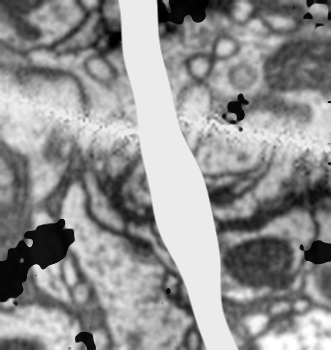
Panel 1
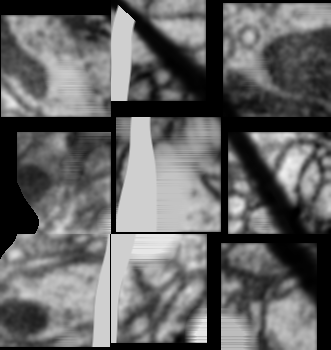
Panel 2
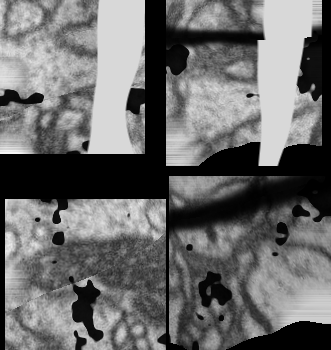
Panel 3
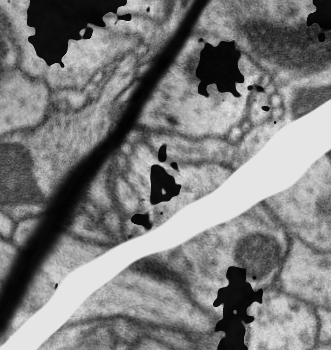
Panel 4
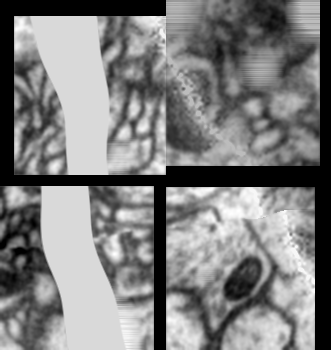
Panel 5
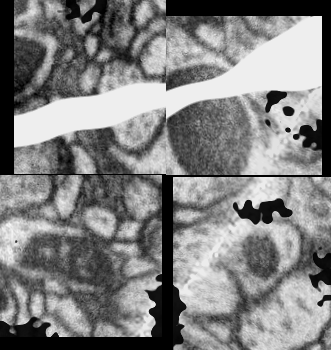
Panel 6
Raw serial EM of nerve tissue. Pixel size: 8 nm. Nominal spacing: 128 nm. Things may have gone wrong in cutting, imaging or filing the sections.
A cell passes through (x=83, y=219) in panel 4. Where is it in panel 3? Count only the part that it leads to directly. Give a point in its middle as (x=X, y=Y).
(x=242, y=69)

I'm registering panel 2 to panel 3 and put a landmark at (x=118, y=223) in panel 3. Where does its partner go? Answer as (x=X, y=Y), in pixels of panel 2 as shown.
(x=326, y=20)

